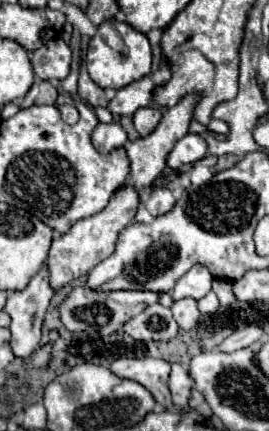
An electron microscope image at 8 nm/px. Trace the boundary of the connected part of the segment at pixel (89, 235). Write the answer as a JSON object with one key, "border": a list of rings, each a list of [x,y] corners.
{"border":[[[123,186],[119,188],[105,210],[101,210],[99,214],[93,214],[89,218],[83,218],[79,220],[77,224],[73,224],[73,228],[63,234],[61,238],[53,240],[51,244],[51,250],[49,250],[49,258],[47,258],[47,266],[49,266],[49,284],[55,292],[59,292],[61,288],[65,288],[67,284],[71,284],[75,278],[81,278],[85,276],[91,268],[95,268],[101,260],[109,258],[115,250],[115,242],[117,242],[117,236],[119,232],[129,224],[133,222],[133,216],[137,212],[137,206],[139,206],[139,198],[137,198],[137,192],[133,192],[133,188]]]}

